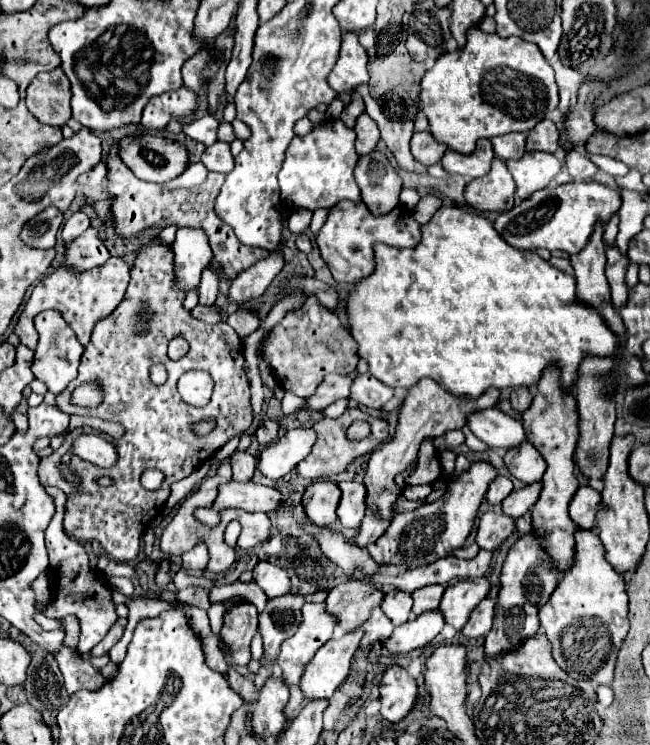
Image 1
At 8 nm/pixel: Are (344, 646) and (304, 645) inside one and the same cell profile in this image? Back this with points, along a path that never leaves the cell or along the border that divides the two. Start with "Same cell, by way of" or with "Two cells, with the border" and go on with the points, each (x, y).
Two cells, with the border (305, 703), (304, 693), (300, 690), (302, 674), (305, 672), (305, 667), (309, 664), (309, 661), (315, 656), (315, 653), (332, 638)

